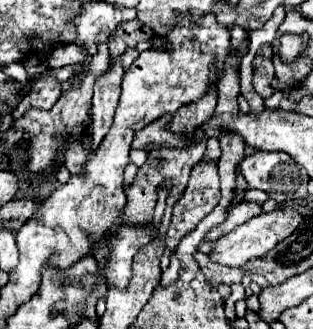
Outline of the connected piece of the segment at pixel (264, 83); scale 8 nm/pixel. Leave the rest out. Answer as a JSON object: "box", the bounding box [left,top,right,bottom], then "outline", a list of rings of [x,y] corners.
{"box":[253,45,275,99],"outline":[[[261,45],[259,47],[257,57],[253,61],[253,67],[255,67],[253,87],[263,99],[267,99],[275,91],[275,89],[271,89],[271,81],[275,79],[275,69],[273,69],[273,63],[271,63],[271,49],[269,49],[269,45]]]}

